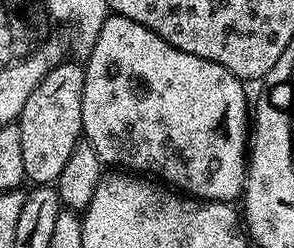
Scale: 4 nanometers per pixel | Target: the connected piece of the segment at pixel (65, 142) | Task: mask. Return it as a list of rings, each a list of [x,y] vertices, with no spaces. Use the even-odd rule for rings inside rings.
[[[78,62],[57,64],[32,90],[24,110],[16,121],[20,130],[20,154],[24,154],[26,180],[38,186],[50,186],[57,181],[60,170],[64,170],[72,150],[83,139],[82,95],[84,94],[83,65]]]

